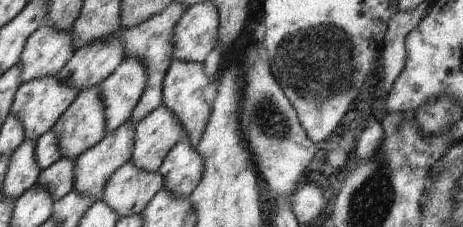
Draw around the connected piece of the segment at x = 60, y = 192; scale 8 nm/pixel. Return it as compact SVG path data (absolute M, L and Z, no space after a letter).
M59 159L47 169L41 170L37 186L47 189L51 199L57 201L73 190L73 172L76 159Z

